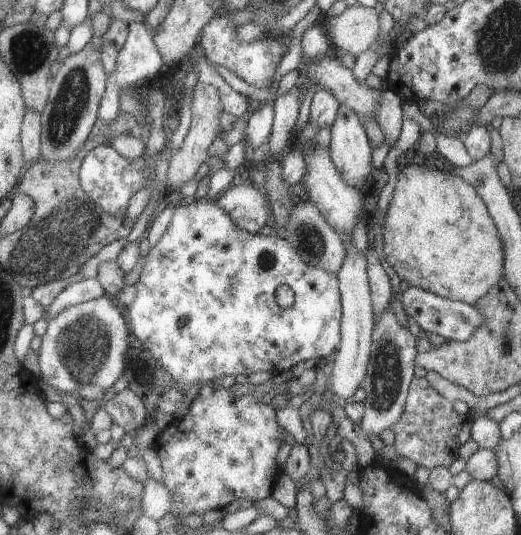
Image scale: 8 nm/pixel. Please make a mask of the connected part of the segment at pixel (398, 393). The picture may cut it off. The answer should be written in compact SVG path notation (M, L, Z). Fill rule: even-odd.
M390 304L383 312L373 317L374 329L367 374L363 381L366 399L363 402L365 412L360 427L369 439L369 434L379 435L385 429L392 429L404 411L409 387L414 379L414 367L417 363L417 338L412 335L408 326L402 326Z

